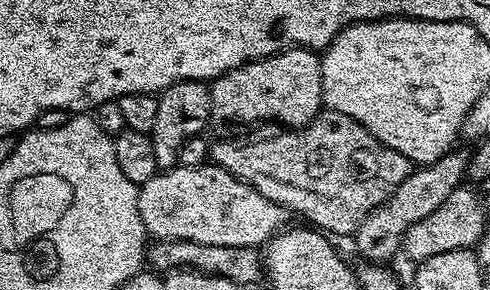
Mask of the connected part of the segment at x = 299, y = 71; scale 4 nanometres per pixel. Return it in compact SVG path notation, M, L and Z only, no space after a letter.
M288 47L286 51L279 51L275 55L270 55L269 57L265 57L264 59L258 59L257 61L253 61L252 63L246 63L245 65L241 65L237 69L233 69L232 71L226 71L224 75L218 75L217 78L210 84L209 90L211 92L211 119L214 122L219 123L279 123L275 125L282 125L287 129L298 129L304 127L305 125L309 125L314 119L319 115L321 108L324 106L323 101L323 86L321 85L321 59L318 54L314 50L308 49L306 47Z

